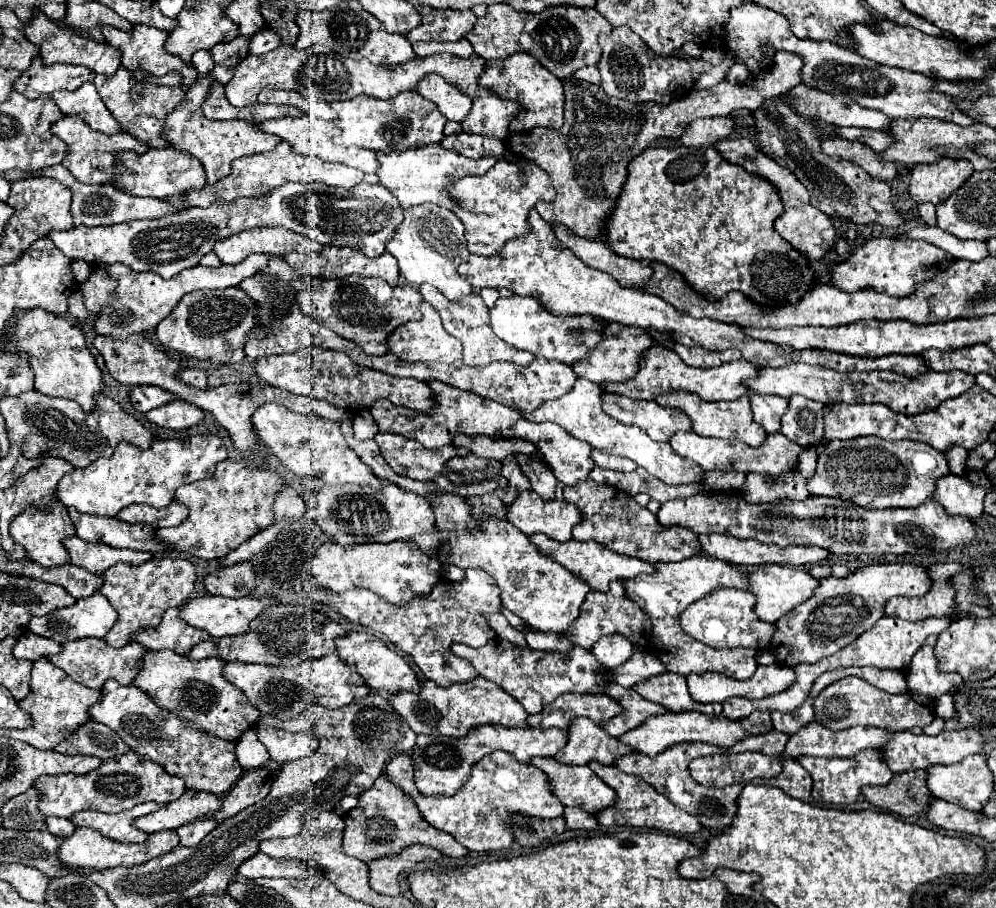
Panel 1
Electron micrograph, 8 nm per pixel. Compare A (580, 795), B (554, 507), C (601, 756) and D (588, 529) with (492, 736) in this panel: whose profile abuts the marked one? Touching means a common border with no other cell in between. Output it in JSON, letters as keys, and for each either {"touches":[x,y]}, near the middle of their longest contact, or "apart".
{"A":{"touches":[541,758]},"B":"apart","C":{"touches":[566,744]},"D":"apart"}

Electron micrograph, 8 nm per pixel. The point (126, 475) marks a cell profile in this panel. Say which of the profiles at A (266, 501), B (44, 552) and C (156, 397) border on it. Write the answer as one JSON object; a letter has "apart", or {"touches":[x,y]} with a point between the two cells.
{"A":{"touches":[199,479]},"B":{"touches":[62,503]},"C":"apart"}

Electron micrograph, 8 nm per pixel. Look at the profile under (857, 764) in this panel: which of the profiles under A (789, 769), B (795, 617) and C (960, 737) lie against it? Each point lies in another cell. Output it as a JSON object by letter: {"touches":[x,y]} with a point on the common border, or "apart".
{"A":{"touches":[810,777]},"B":"apart","C":{"touches":[885,762]}}

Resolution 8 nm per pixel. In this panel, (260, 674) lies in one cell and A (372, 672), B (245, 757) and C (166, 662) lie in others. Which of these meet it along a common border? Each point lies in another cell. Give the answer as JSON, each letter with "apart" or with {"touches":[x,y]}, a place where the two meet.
{"A":{"touches":[353,671]},"B":"apart","C":{"touches":[240,689]}}

